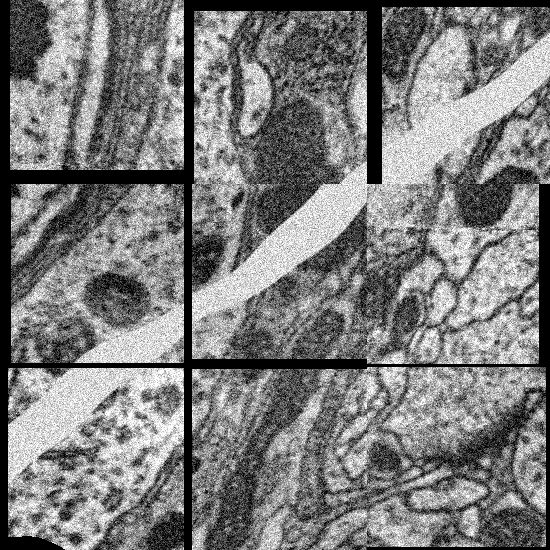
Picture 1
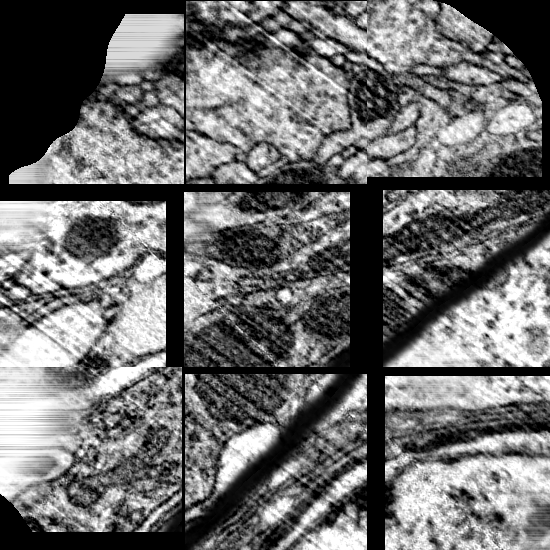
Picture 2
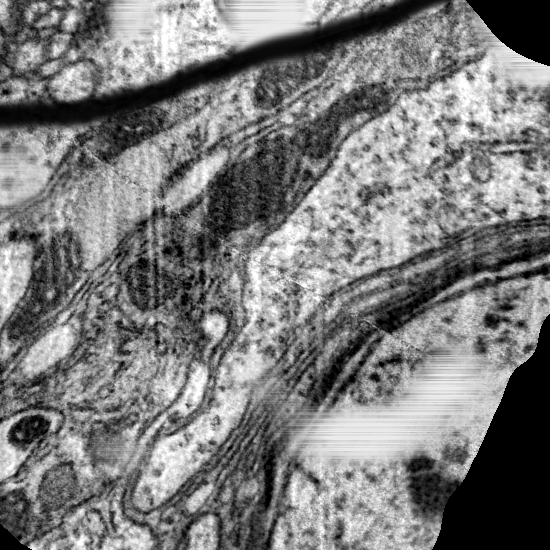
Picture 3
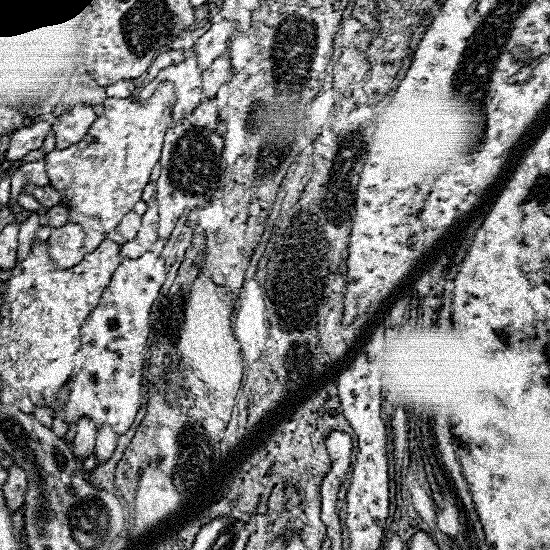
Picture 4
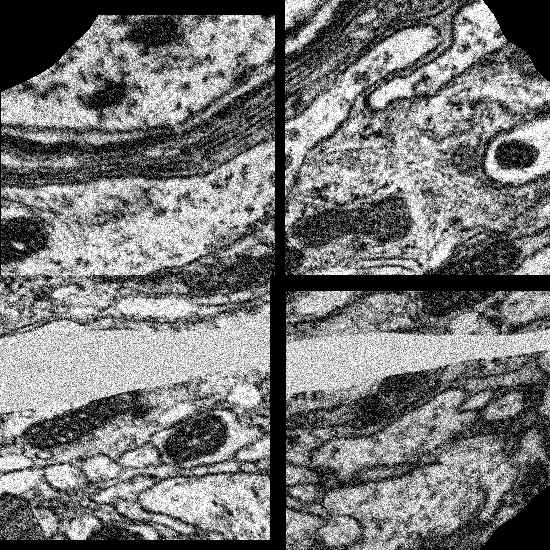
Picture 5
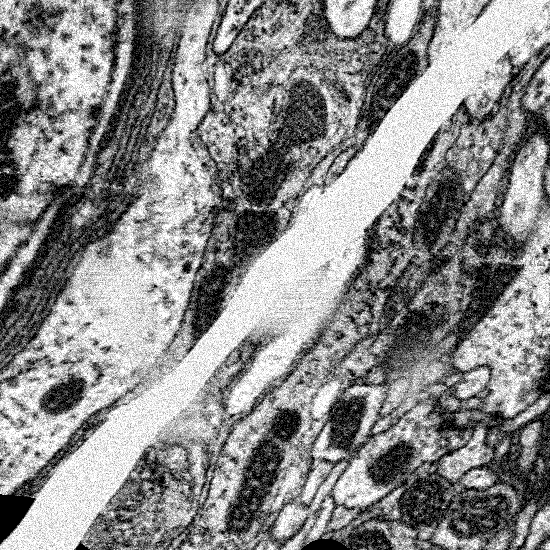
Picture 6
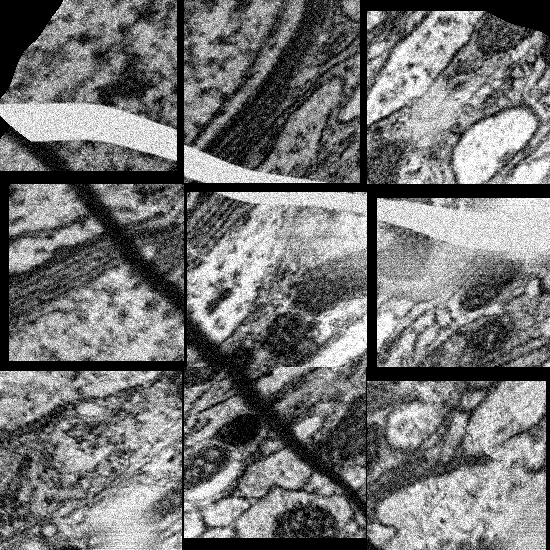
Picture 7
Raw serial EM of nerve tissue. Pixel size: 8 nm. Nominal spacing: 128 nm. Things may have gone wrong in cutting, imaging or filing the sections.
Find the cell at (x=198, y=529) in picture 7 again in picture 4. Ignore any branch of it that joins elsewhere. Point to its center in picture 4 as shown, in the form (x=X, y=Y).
(x=219, y=70)

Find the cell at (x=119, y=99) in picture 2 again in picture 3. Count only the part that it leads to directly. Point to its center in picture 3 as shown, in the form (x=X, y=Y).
(x=29, y=55)

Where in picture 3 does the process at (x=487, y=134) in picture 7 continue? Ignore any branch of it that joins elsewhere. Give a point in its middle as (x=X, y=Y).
(x=1, y=455)

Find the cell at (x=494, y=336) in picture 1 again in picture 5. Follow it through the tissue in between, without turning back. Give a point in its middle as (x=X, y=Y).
(x=250, y=510)

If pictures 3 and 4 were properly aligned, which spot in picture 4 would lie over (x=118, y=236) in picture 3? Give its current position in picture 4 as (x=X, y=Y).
(x=226, y=401)

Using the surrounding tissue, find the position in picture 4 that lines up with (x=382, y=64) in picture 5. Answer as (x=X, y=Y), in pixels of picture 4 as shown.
(x=369, y=471)

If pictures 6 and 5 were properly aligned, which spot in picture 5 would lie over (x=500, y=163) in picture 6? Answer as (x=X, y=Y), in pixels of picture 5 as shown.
(x=497, y=380)

